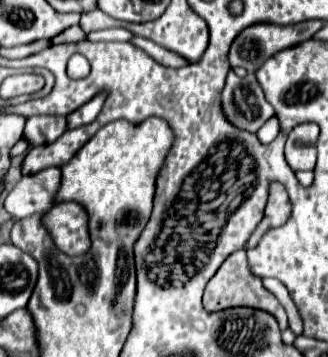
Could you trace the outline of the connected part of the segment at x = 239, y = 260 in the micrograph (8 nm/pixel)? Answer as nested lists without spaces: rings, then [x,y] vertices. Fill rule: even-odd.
[[[236,251],[236,255],[230,255],[220,265],[220,269],[216,271],[216,275],[206,285],[206,291],[204,291],[204,307],[206,307],[206,311],[222,311],[222,309],[230,309],[230,307],[260,309],[260,311],[266,311],[266,313],[274,315],[282,331],[288,329],[286,313],[280,307],[280,303],[276,303],[276,297],[264,289],[262,279],[258,279],[258,277],[254,277],[250,273],[248,263],[246,263],[246,251]]]

